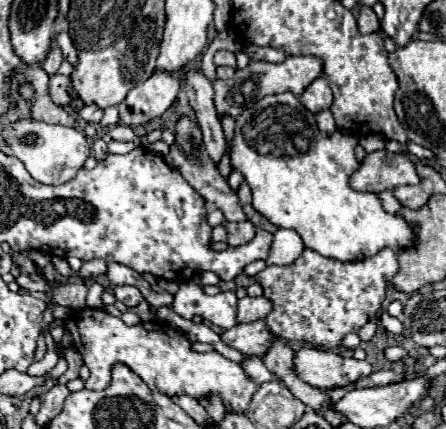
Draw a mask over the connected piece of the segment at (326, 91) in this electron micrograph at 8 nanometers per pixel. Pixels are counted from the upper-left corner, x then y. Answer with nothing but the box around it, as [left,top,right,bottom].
[300,76,332,114]

